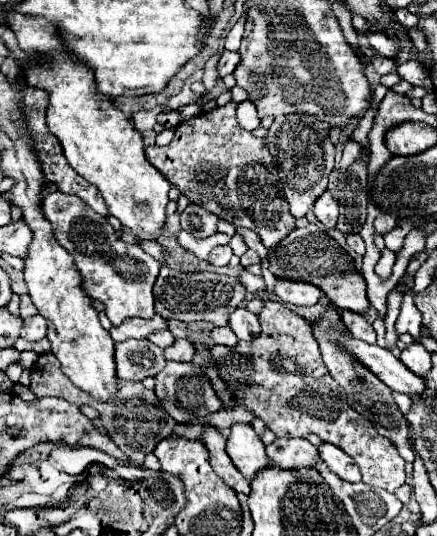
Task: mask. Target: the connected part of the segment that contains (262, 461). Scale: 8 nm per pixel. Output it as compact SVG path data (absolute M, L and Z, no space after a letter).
M234 423L230 427L226 453L246 479L252 479L260 469L270 465L264 443L260 441L250 423Z

